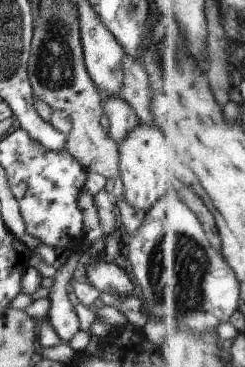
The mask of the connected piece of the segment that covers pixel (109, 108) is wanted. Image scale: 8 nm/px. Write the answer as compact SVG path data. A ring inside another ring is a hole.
M120 97L105 98L102 100L104 113L110 120L108 125L109 137L120 146L127 134L139 125L136 113Z

